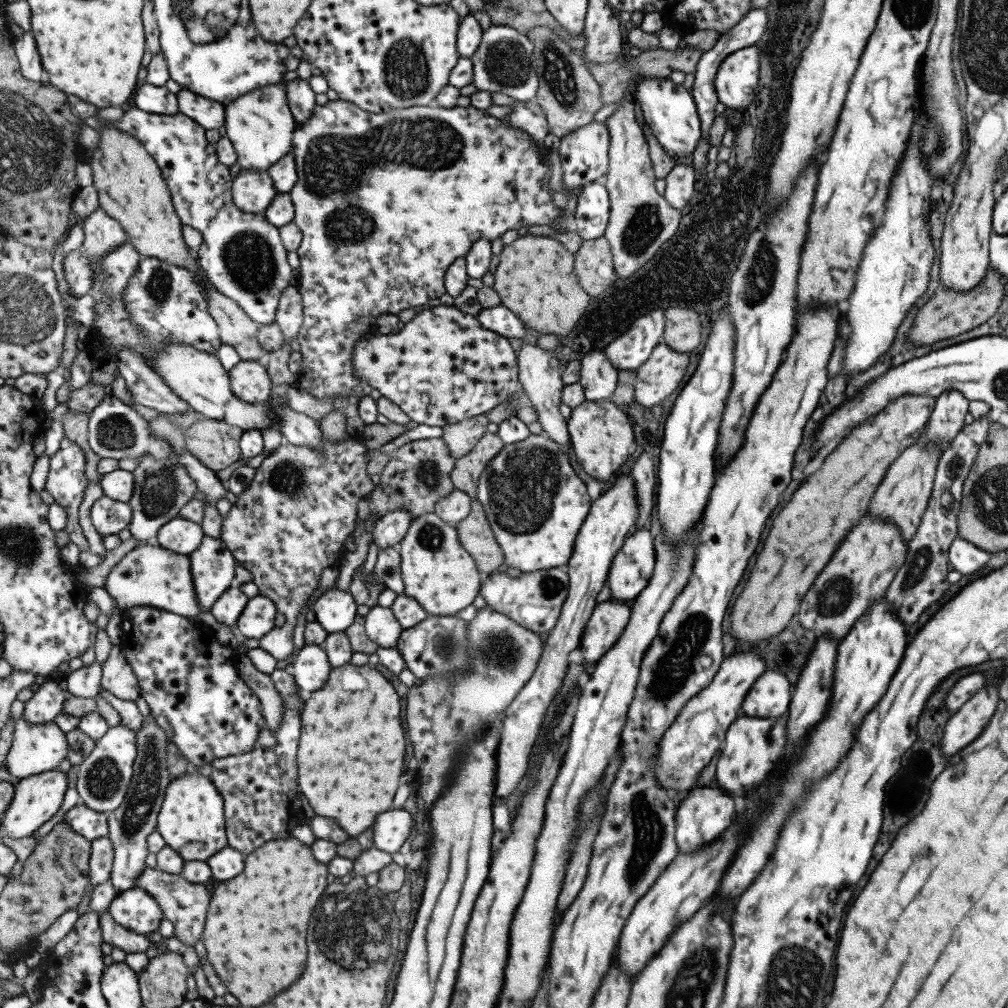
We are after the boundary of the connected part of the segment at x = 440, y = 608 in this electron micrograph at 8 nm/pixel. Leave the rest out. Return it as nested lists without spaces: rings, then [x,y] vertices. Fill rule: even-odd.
[[[435,513],[421,514],[413,519],[410,529],[397,545],[400,556],[399,572],[404,587],[403,594],[414,598],[421,608],[430,616],[451,616],[465,606],[469,606],[478,595],[481,574],[477,576],[474,560],[460,545],[456,536],[456,529],[442,522]]]

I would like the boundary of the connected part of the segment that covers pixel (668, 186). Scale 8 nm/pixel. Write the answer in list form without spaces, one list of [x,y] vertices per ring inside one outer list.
[[[676,164],[663,178],[662,197],[675,209],[686,206],[695,188],[695,172],[691,166]]]

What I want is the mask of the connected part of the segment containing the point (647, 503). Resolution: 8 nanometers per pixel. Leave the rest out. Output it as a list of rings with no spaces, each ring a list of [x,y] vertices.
[[[641,454],[630,469],[630,475],[636,488],[637,521],[632,531],[651,527],[653,519],[649,518],[654,508],[653,488],[655,488],[655,468],[649,454]]]

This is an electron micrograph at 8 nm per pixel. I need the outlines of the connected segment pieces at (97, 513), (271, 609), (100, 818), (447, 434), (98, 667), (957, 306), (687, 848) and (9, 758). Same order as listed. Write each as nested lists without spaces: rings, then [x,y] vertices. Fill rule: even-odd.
[[[103,496],[97,500],[91,510],[93,525],[103,536],[119,534],[121,530],[130,527],[134,512],[130,503],[113,500],[110,496]]]
[[[258,594],[247,603],[237,627],[247,638],[263,639],[274,630],[277,611],[278,605],[271,597]]]
[[[82,803],[70,808],[63,816],[62,822],[66,822],[77,834],[87,840],[95,840],[110,833],[108,814],[97,812]]]
[[[479,413],[477,416],[442,427],[441,439],[447,445],[454,460],[466,455],[475,446],[482,434],[486,432],[487,424],[489,421],[486,413]]]
[[[93,662],[91,665],[82,666],[66,674],[64,687],[79,698],[97,698],[102,688],[103,664]]]
[[[991,266],[987,269],[977,286],[971,290],[955,292],[951,289],[943,289],[935,293],[929,301],[919,309],[918,315],[913,319],[913,324],[908,332],[908,340],[915,345],[933,344],[951,336],[957,336],[961,332],[967,332],[969,328],[975,328],[983,324],[990,316],[995,314],[1004,297],[1002,276],[995,272]]]
[[[714,782],[703,788],[693,788],[687,791],[683,800],[680,800],[675,807],[674,839],[678,852],[683,854],[699,850],[702,846],[714,841],[715,837],[730,825],[735,814],[733,797],[723,789],[717,788]]]
[[[21,716],[14,724],[13,740],[5,759],[8,772],[20,779],[29,778],[47,771],[54,771],[59,764],[69,756],[69,742],[66,732],[63,732],[54,721],[46,723],[30,723]]]

